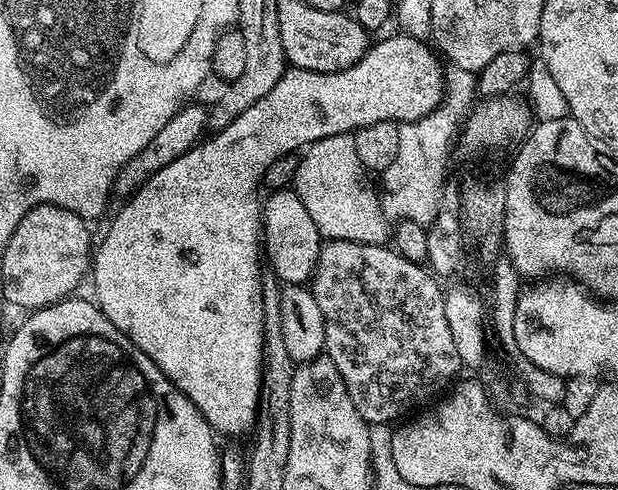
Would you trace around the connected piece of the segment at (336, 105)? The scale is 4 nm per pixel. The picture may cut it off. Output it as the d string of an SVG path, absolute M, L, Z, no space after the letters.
M403 33L395 34L389 39L382 40L381 43L373 42L364 57L345 71L314 73L289 66L284 76L278 81L278 85L274 85L274 89L270 89L266 97L254 101L254 105L250 105L246 113L238 113L238 117L234 117L230 125L209 134L189 151L182 153L178 161L170 161L166 169L158 169L133 195L127 196L125 203L128 204L113 217L112 224L109 225L108 232L104 235L104 240L101 243L99 240L95 248L94 258L90 263L90 283L92 279L92 287L96 290L96 295L94 294L96 306L108 318L110 325L114 325L125 337L134 341L134 345L138 345L138 349L142 349L142 353L146 353L146 357L150 357L150 361L154 361L158 369L166 373L166 377L174 386L183 395L190 397L190 401L194 401L202 417L206 417L213 431L221 436L244 434L247 436L256 426L256 417L260 409L260 382L264 379L264 322L262 321L264 298L260 284L262 278L262 270L260 271L260 263L262 267L262 194L260 195L260 191L262 192L262 180L266 169L270 169L270 165L274 165L274 161L278 161L284 155L299 152L309 147L314 141L322 141L322 137L354 133L359 127L374 125L378 121L392 121L398 124L413 123L429 115L444 101L445 68L440 67L441 60L434 54L433 48L423 38Z

